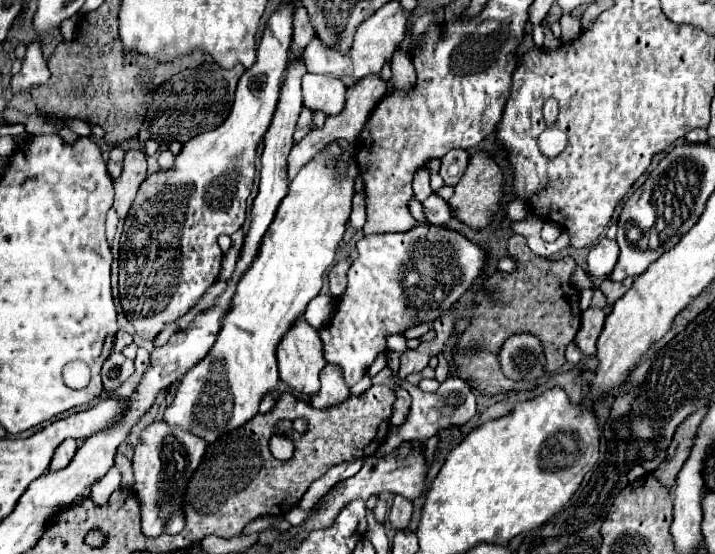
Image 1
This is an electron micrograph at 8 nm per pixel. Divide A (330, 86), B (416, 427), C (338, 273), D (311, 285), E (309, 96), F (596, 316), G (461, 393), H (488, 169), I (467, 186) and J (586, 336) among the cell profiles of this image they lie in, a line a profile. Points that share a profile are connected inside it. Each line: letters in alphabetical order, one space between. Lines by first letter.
A E
B G
C
D
F J
H I

